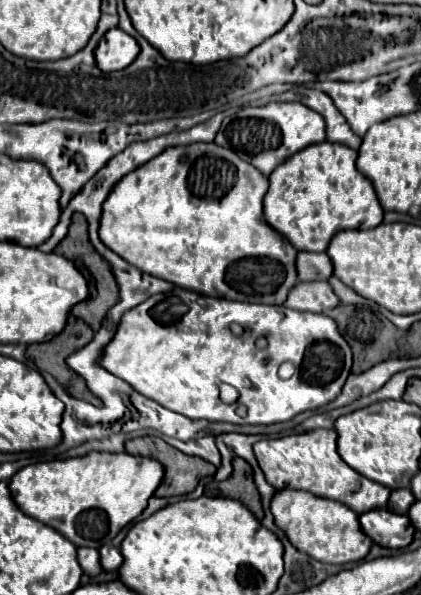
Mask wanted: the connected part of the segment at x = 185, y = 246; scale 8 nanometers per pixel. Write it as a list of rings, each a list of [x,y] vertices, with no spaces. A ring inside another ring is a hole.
[[[212,144],[174,146],[138,170],[126,174],[104,202],[100,218],[100,238],[118,256],[130,264],[158,274],[176,286],[210,294],[214,298],[284,304],[290,288],[296,284],[296,250],[262,220],[262,200],[268,190],[268,178],[252,164],[238,158],[232,150]]]

